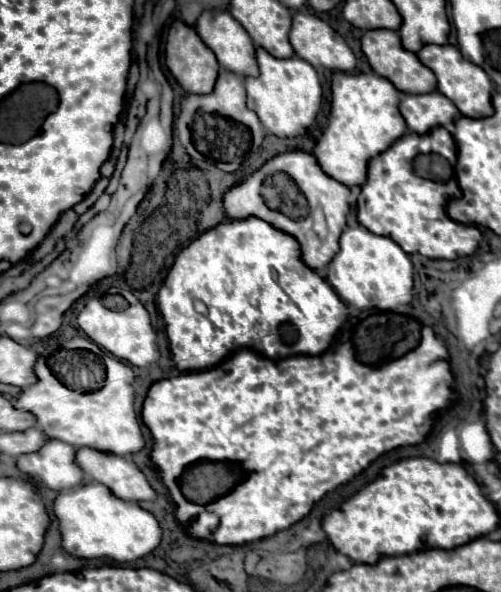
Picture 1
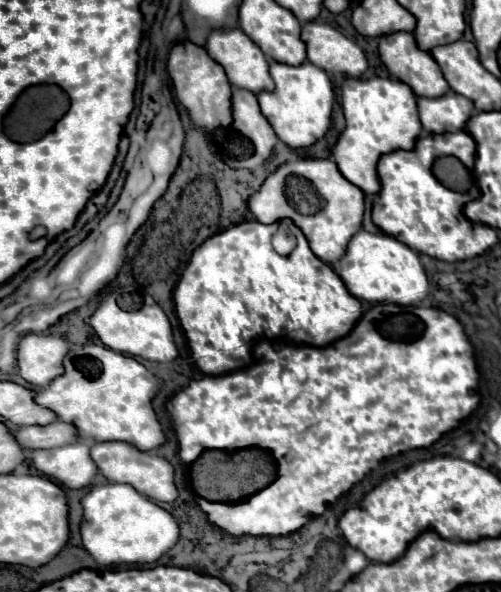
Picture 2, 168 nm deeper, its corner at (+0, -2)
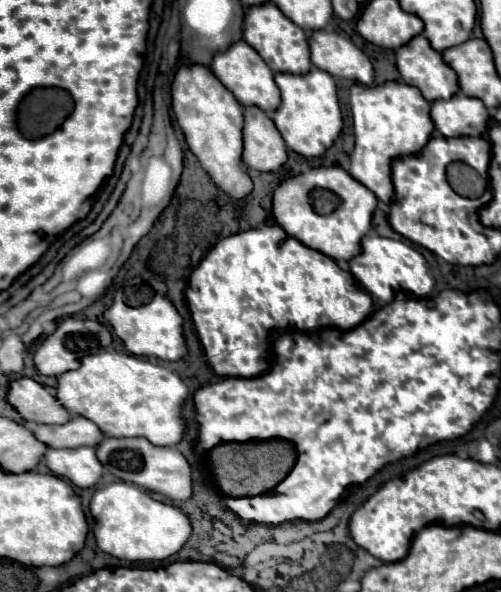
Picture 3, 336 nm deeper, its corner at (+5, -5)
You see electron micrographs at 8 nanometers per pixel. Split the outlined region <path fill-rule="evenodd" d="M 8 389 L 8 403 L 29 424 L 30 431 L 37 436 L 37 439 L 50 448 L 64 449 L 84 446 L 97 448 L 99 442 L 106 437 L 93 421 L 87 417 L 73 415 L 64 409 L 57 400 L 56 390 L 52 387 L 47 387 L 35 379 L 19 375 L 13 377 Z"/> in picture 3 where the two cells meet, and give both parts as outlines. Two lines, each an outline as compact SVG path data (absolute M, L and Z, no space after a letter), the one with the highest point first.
M15 376L8 389L8 403L27 424L62 424L67 423L73 416L60 405L54 388L35 379Z
M73 415L67 423L56 425L29 423L29 428L39 441L54 449L97 448L106 437L97 424L80 415Z

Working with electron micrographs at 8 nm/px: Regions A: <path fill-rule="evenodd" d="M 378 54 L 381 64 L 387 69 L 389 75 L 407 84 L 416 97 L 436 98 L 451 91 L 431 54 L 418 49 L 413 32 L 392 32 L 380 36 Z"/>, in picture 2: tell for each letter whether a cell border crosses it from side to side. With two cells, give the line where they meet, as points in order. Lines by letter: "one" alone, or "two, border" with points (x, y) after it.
A: one

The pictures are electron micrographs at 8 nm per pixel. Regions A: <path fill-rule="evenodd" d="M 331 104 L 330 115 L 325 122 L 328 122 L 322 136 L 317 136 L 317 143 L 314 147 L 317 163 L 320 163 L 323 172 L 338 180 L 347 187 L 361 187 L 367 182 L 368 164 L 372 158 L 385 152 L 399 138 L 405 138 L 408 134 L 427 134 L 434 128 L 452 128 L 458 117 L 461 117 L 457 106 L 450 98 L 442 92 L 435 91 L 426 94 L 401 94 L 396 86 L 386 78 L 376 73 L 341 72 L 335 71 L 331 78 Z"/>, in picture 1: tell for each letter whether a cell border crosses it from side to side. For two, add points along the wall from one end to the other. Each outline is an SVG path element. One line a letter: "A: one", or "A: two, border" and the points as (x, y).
A: two, border (402, 94), (398, 108), (410, 133)

